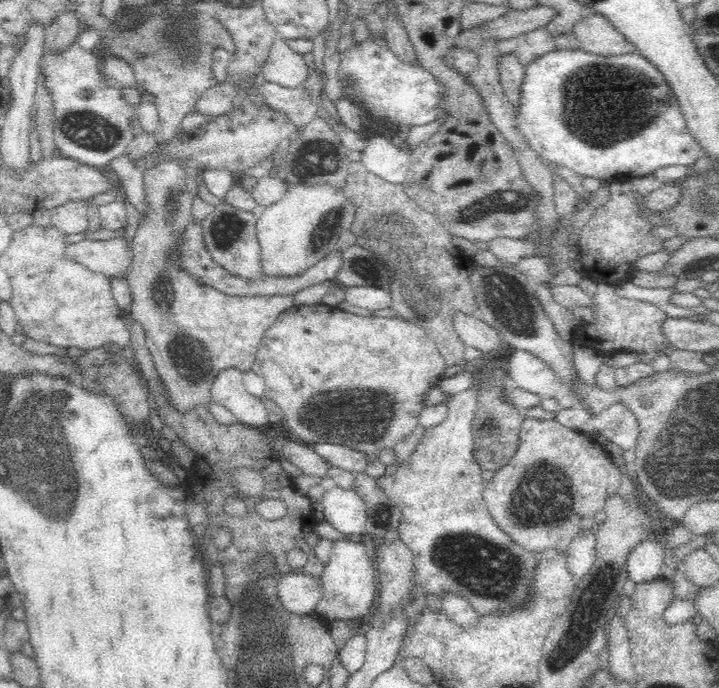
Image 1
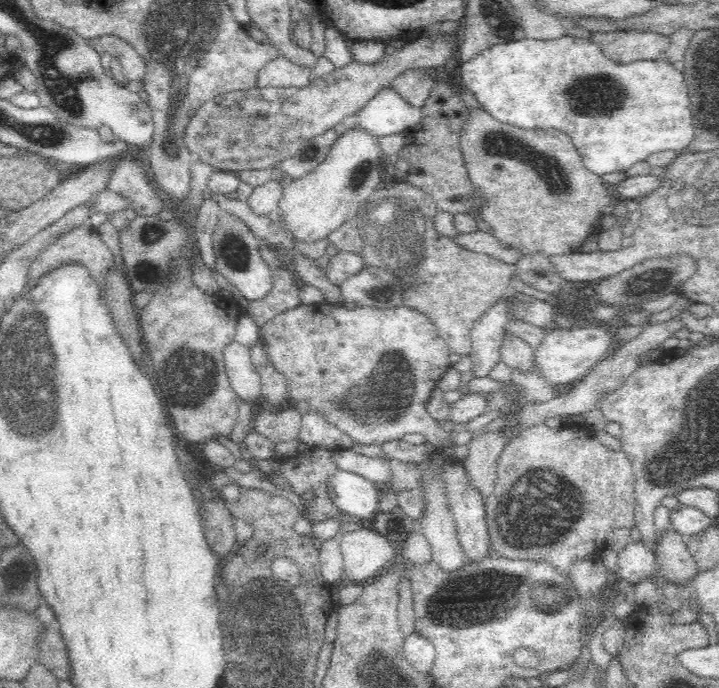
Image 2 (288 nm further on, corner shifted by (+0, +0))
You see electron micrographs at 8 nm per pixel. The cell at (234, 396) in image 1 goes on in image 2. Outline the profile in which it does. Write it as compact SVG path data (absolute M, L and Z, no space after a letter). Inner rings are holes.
M234 340L224 348L224 360L236 396L250 404L258 404L262 400L262 378L252 362L250 348Z

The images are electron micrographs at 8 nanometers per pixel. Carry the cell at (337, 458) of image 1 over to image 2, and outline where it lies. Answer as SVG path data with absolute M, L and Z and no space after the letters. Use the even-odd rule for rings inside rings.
M312 408L302 414L302 432L298 440L308 446L326 446L328 450L350 450L354 444L350 434L340 432L328 418L324 418L324 414L314 412Z

